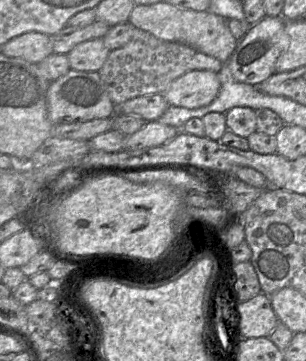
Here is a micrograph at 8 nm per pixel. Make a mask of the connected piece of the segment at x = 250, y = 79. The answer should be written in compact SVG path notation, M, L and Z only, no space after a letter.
M265 16L253 25L239 41L229 59L229 68L235 80L258 85L275 72L276 62L287 47L286 21L282 16Z

